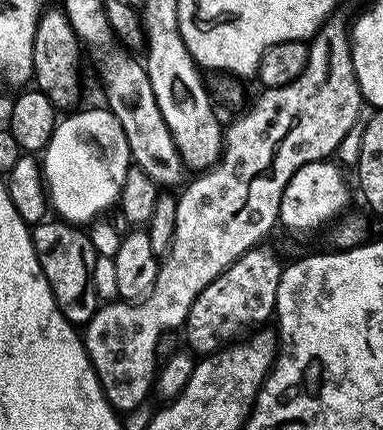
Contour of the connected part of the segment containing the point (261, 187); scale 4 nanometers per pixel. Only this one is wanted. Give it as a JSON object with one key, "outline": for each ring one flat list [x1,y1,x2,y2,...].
{"outline":[[329,19,311,40,307,41,308,57,306,66,294,82,277,88,264,88,261,96,233,122,224,133,224,150,220,161,187,181,176,196,178,218,174,222,174,238,166,255,160,260,158,278,145,300,135,302,101,303,88,319,82,332,82,339,92,368,98,374,102,390,117,413,126,414,130,409,149,399,154,388,154,377,158,371,156,347,158,338,164,332,183,329,184,319,194,306,194,298,225,272,242,254,257,247,268,236,272,227,277,227,280,219,282,190,286,182,294,178,302,166,315,160,327,160,337,151,347,132,361,119,362,97,358,78,354,74,354,58,350,28,347,23]]}

